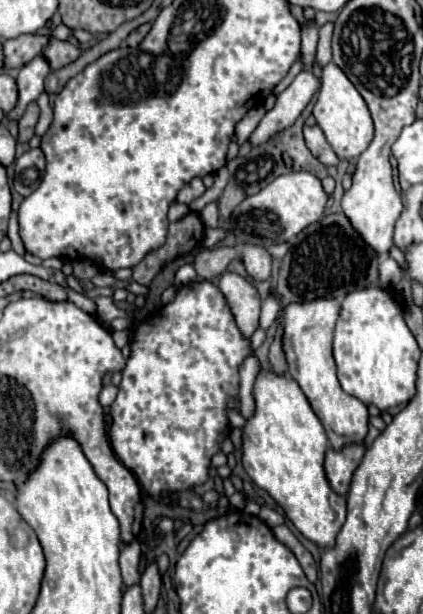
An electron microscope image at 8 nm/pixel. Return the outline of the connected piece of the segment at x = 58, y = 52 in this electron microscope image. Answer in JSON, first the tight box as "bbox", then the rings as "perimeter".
{"bbox":[42,40,82,70],"perimeter":[[[52,40],[50,46],[46,46],[46,50],[42,50],[42,56],[48,60],[52,70],[64,68],[68,64],[72,64],[74,60],[78,60],[82,54],[82,48],[70,44],[68,40]]]}

